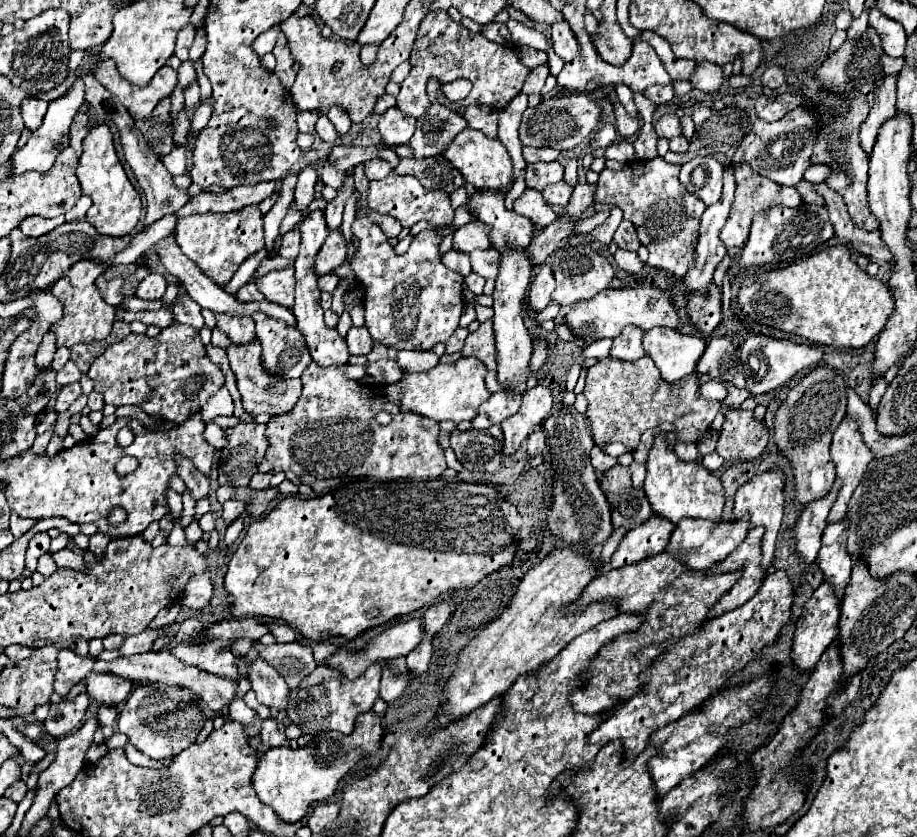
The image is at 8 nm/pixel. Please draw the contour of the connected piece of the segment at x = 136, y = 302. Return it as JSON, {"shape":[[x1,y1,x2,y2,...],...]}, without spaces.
{"shape":[[181,292,177,294,177,298,173,300,173,304,165,304,163,300,155,300,155,302,147,302,147,300,141,300,141,298,127,298,125,302,123,302,123,306,127,308,127,310,157,310,157,308,173,308,177,302,181,300]]}

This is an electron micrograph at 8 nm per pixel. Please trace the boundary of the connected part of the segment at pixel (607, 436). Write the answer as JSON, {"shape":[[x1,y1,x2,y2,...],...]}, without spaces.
{"shape":[[611,356,599,360,599,364,591,366,587,372,583,394,589,400,587,418,591,422,591,434,601,450,611,442,637,448,641,434,649,428,657,428,661,422,675,424,675,432,679,432,681,416,691,416,691,430,687,432,691,440,677,442,697,442,711,428,711,422,719,412,717,400,705,400,699,396,695,374,669,386,663,382,663,378,659,378,659,370,655,370,655,364,647,356,635,362,619,362]]}

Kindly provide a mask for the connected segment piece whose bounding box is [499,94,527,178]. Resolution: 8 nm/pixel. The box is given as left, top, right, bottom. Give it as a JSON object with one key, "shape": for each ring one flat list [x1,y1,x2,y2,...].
{"shape":[[519,94,511,104,507,104,501,112,499,112,499,140,505,144,505,148,509,150,511,158,513,158,513,178,519,176,519,172,527,166,521,148,523,144,517,138,517,128,521,122,521,114,527,108,527,98,523,94]]}

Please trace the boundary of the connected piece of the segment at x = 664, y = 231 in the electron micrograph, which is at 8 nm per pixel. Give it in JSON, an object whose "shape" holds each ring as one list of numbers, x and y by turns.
{"shape":[[661,156,653,160,633,160,619,172,605,168,599,174,595,190,597,202,619,206,623,218,635,224,641,244,649,248,647,266,667,270,675,278,683,278,691,262,695,262,699,222,705,210,705,204,679,182,679,168,681,166,669,164]]}

